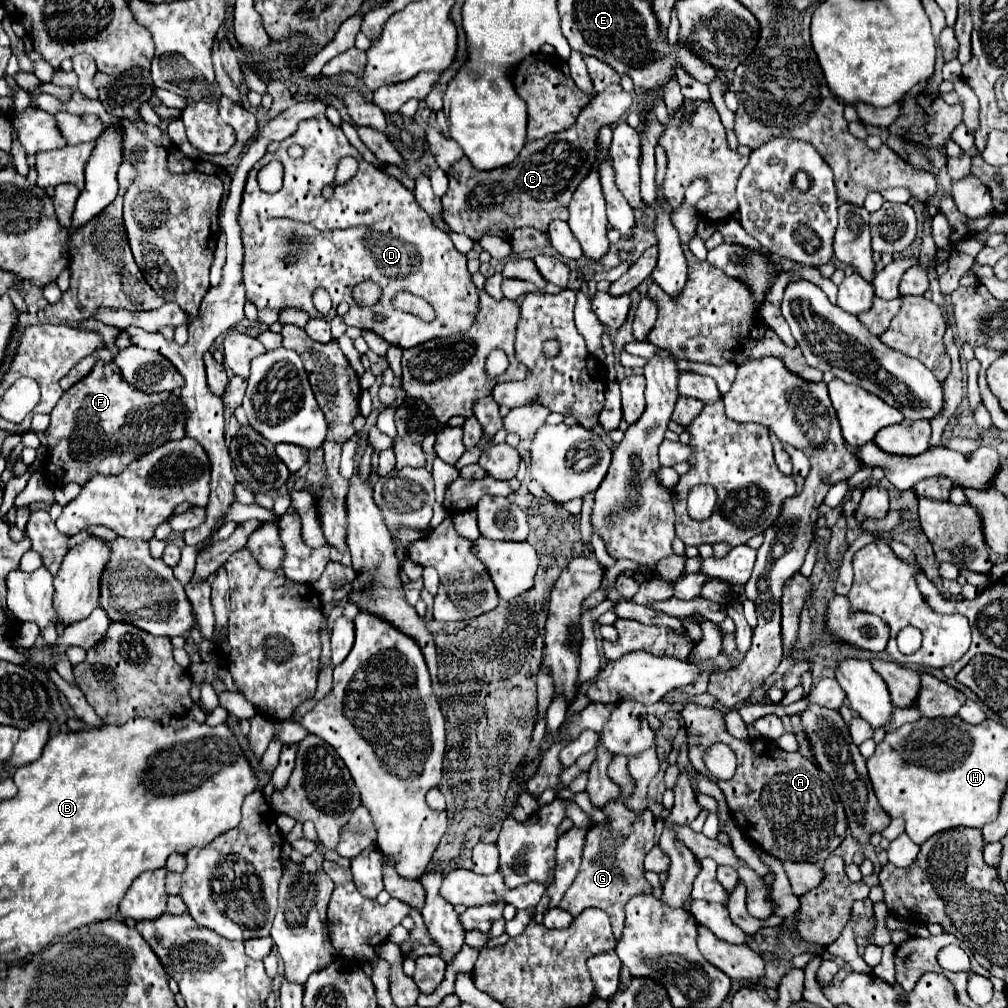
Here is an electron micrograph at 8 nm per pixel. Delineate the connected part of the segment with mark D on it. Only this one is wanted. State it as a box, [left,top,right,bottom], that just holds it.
[240,115,480,347]

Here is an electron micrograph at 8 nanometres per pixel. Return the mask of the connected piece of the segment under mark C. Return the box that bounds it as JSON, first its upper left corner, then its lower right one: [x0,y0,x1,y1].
[442,83,632,241]

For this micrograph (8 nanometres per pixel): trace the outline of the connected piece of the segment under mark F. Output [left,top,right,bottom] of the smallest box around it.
[44,361,188,487]

